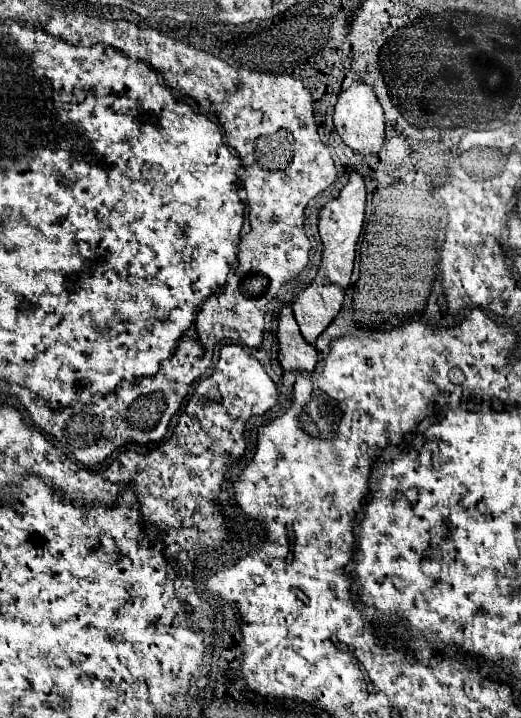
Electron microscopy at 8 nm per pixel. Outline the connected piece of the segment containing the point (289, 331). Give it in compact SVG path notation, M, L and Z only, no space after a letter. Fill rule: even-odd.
M283 304L279 314L279 362L285 370L307 370L311 372L317 364L317 350L313 344L307 344L299 332L295 316L289 304Z

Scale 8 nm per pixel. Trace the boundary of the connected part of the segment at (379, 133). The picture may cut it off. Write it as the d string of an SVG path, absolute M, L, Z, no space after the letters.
M355 82L347 90L341 92L335 112L333 112L333 122L343 138L343 142L353 148L359 154L377 154L381 150L383 138L385 138L385 118L383 118L383 108L373 92L373 88L365 82Z

